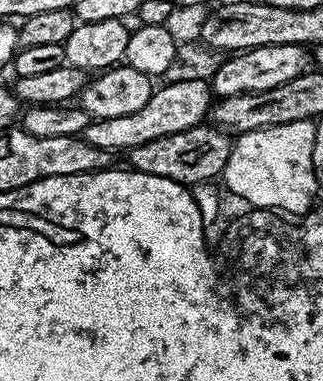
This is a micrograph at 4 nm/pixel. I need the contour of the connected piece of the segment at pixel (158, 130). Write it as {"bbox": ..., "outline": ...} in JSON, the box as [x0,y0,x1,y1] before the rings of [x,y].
{"bbox":[81,80,213,152],"outline":[[[186,80],[181,83],[166,83],[161,85],[149,96],[144,106],[137,112],[129,112],[129,116],[113,116],[112,118],[97,118],[88,121],[88,126],[81,130],[81,136],[93,148],[110,150],[112,152],[130,152],[149,140],[157,140],[161,136],[173,136],[173,132],[185,132],[189,128],[200,125],[203,118],[208,117],[213,106],[211,87],[206,81]]]}

